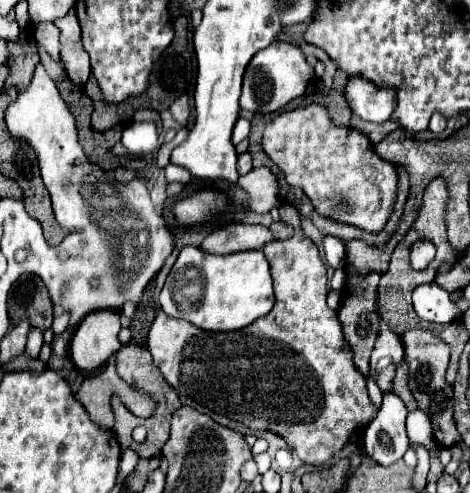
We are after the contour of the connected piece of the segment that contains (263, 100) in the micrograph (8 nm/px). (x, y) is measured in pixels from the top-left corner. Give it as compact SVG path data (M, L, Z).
M275 41L269 47L261 49L247 65L243 75L243 93L241 93L241 109L251 113L273 113L287 105L291 99L301 97L309 79L313 77L313 67L305 61L305 55L299 47L287 41Z

